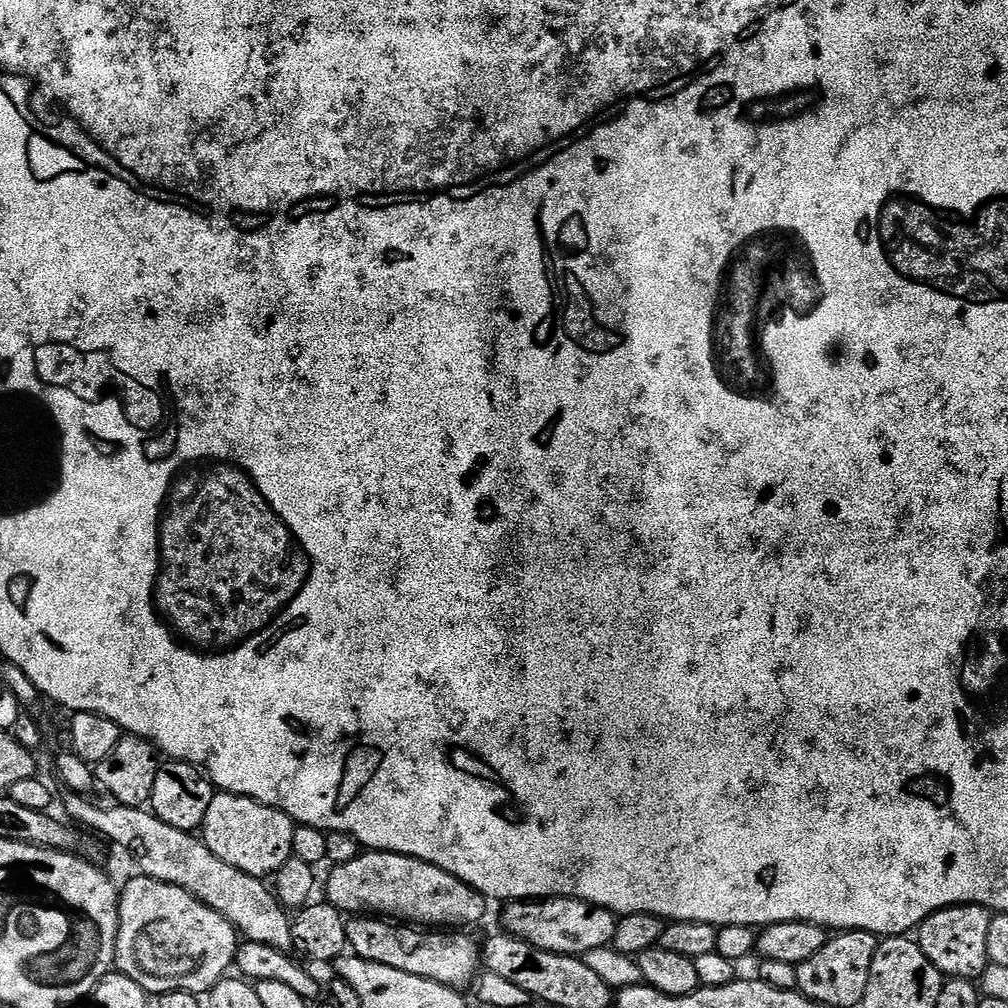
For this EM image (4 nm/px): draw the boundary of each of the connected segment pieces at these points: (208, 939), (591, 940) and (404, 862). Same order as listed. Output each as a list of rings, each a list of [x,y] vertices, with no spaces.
[[[136,874],[119,893],[120,925],[116,935],[115,971],[134,978],[150,994],[166,992],[211,993],[212,989],[225,979],[224,972],[233,967],[238,947],[238,931],[222,913],[192,896],[186,890],[152,877]]]
[[[569,896],[555,898],[529,898],[523,902],[512,902],[504,912],[503,931],[516,936],[554,954],[582,958],[585,953],[611,945],[616,929],[617,915],[602,906],[587,904]]]
[[[368,850],[354,858],[354,862],[335,865],[331,871],[326,900],[345,914],[371,914],[376,918],[403,922],[408,926],[427,926],[432,930],[468,930],[471,924],[476,924],[483,918],[484,911],[490,907],[489,901],[480,892],[474,891],[466,882],[454,878],[454,874],[397,852]]]

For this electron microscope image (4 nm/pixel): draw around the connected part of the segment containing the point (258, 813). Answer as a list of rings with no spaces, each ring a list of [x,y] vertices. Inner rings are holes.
[[[217,791],[210,802],[210,810],[206,810],[206,818],[202,825],[202,839],[206,847],[227,865],[234,866],[235,870],[259,878],[272,878],[293,855],[292,847],[296,827],[294,821],[282,810],[266,806],[254,798]]]

